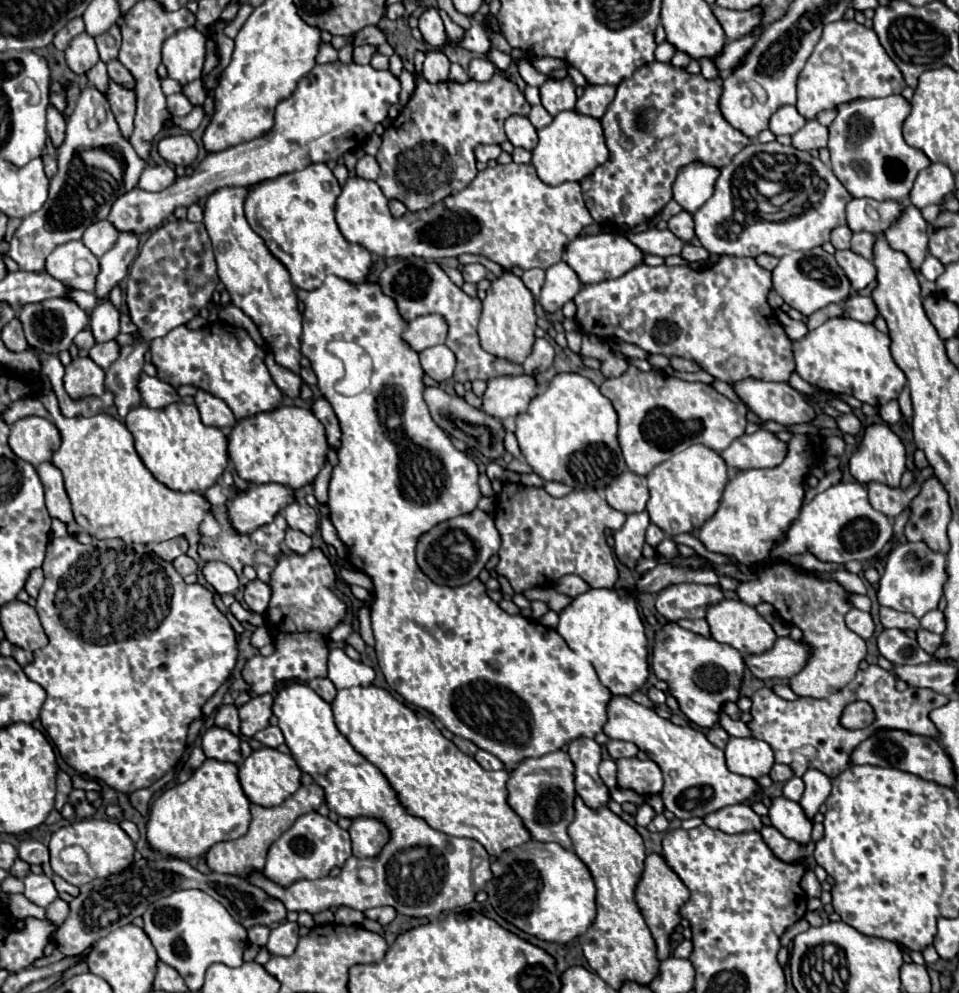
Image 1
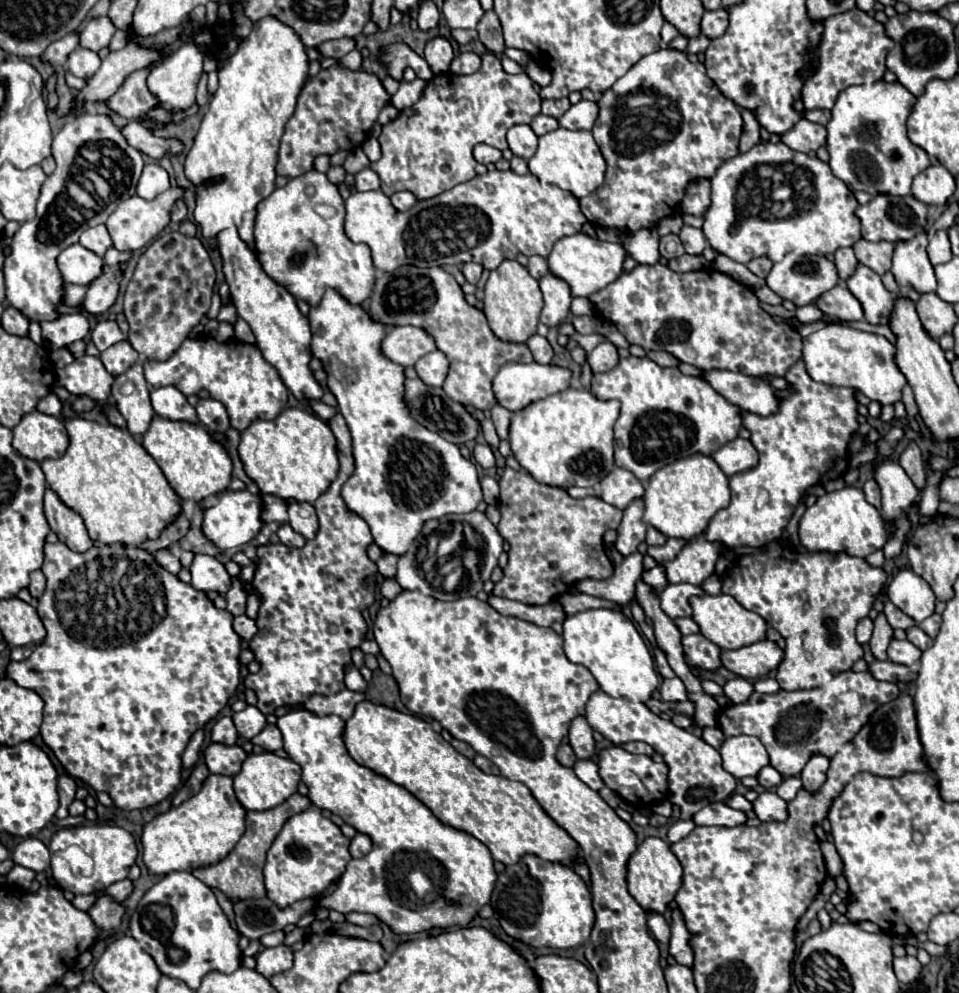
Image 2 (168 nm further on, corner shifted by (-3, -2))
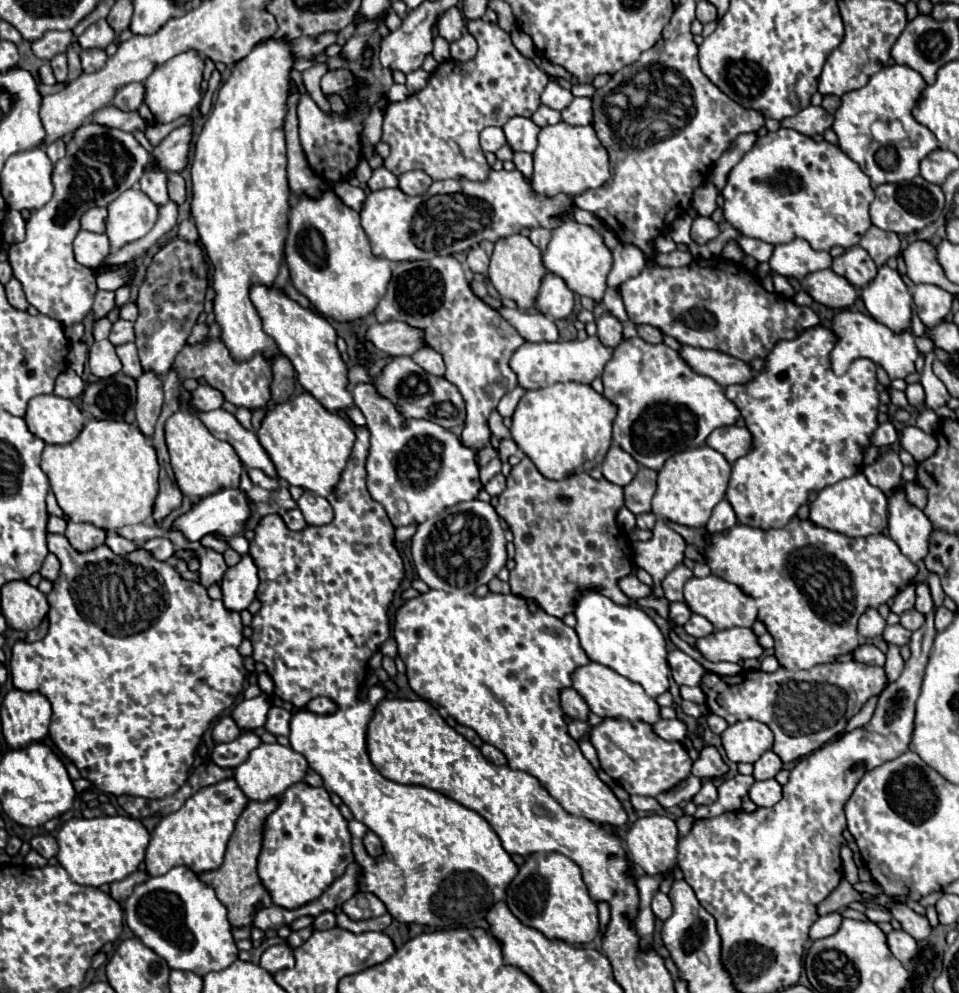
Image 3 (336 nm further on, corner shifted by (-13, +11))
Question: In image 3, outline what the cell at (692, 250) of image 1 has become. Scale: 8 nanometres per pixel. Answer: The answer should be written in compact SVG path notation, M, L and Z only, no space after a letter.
M673 250L669 254L655 256L655 262L659 262L661 266L687 266L691 260L693 260L693 256L687 250Z

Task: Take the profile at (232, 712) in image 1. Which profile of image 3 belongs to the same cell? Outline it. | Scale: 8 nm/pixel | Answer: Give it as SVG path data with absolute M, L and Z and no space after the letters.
M223 716L215 728L213 728L213 740L215 742L231 742L241 734L239 726L235 724L235 720L231 716Z

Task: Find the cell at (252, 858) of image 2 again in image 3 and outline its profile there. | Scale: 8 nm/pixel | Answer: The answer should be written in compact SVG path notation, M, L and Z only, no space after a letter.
M271 798L267 802L249 802L247 808L243 810L243 814L237 820L237 826L235 826L235 832L229 840L227 854L225 854L225 860L223 860L221 868L199 874L199 878L203 882L207 882L209 886L215 888L217 898L227 906L231 926L251 926L251 920L253 920L255 912L259 908L265 908L265 906L273 904L267 888L261 884L261 878L257 874L257 858L259 858L261 844L263 844L265 820L271 812L277 810L277 804L281 804L279 798Z

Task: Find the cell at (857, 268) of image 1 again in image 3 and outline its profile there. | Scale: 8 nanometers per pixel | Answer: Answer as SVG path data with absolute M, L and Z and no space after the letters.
M887 264L881 266L877 276L861 290L861 298L869 314L893 332L909 328L913 298L897 270L891 270Z

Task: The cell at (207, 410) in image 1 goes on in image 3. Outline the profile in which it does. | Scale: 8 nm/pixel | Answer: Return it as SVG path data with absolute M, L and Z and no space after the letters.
M199 386L193 392L193 402L191 402L191 410L217 410L221 408L225 402L225 396L221 396L221 392L217 392L211 386Z

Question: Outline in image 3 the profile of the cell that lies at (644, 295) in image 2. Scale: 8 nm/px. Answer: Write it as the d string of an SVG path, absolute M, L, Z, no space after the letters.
M725 258L693 260L683 268L661 268L655 260L647 260L641 274L623 282L619 292L633 324L655 326L681 344L719 350L745 362L765 358L779 340L795 340L819 324L811 308L801 310L795 302L779 302L741 264Z

